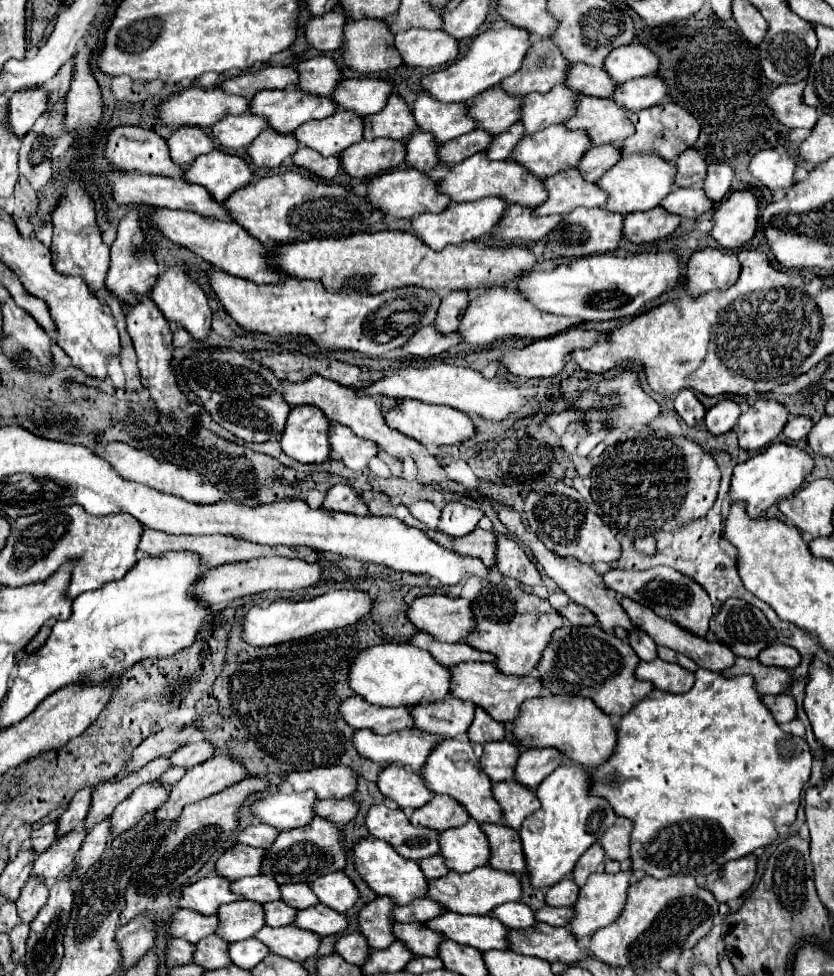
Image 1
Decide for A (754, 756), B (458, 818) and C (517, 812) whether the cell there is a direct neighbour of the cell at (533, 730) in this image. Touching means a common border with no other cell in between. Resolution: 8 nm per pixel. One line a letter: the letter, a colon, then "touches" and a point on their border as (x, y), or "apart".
A: touches (612, 749)
B: apart
C: apart

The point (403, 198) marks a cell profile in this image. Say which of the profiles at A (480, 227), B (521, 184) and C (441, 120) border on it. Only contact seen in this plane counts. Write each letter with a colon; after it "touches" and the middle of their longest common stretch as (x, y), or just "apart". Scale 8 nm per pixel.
A: touches (433, 211)
B: touches (444, 193)
C: apart

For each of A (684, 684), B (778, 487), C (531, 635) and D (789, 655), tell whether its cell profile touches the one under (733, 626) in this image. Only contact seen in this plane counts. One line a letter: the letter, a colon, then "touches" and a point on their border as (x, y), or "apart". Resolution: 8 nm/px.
A: apart
B: apart
C: apart
D: touches (766, 647)

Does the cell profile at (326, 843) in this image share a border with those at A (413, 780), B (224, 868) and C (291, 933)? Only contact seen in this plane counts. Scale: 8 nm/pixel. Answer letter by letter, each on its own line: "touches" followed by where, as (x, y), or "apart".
A: apart
B: touches (262, 860)
C: apart

